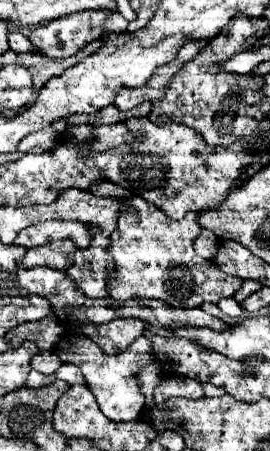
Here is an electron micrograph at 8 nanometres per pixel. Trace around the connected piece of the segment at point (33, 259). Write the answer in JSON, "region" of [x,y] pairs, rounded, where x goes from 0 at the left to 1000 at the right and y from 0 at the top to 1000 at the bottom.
{"region":[[[215,532],[193,541],[163,541],[148,550],[104,550],[96,568],[81,572],[89,594],[133,594],[133,590],[178,590],[222,603],[244,603],[252,590],[274,581],[274,541],[259,532]]]}

